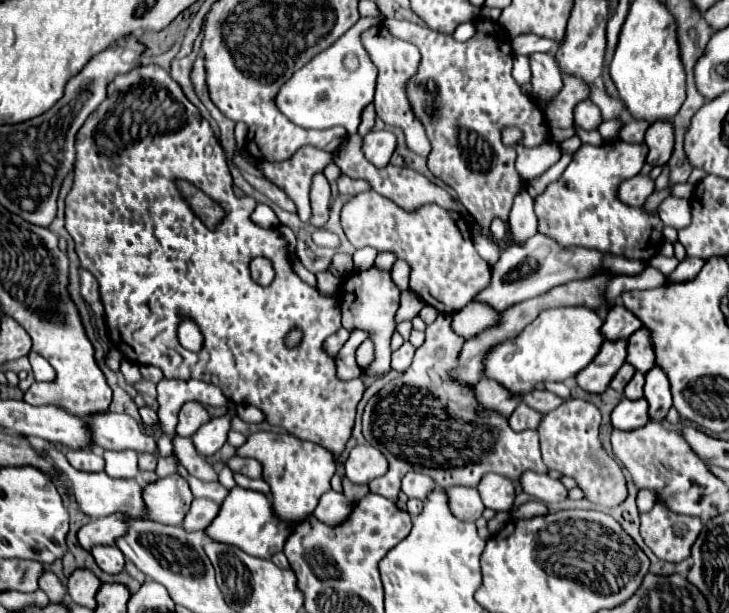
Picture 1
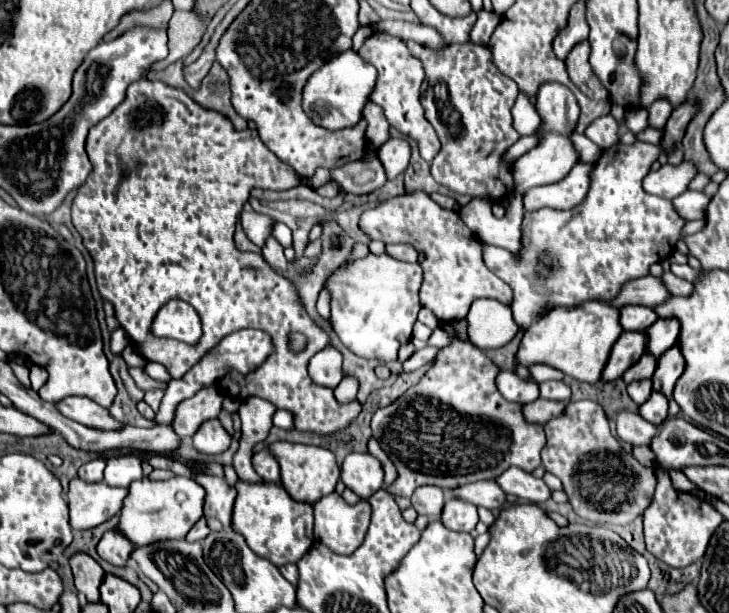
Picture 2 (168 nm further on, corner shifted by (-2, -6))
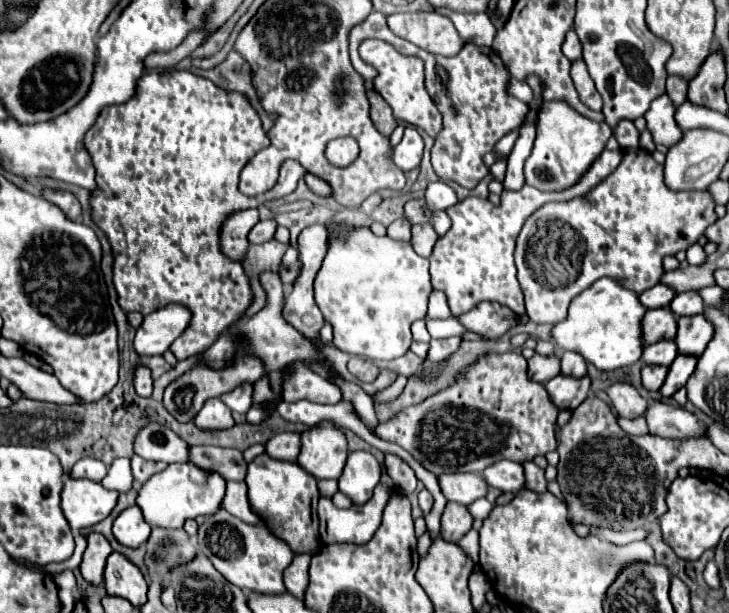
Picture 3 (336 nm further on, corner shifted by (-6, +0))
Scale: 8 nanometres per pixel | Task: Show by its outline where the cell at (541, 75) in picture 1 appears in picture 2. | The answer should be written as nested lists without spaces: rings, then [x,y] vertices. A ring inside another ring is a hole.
[[[548,82],[548,84],[540,86],[540,90],[538,90],[536,110],[542,120],[540,128],[538,128],[540,142],[532,150],[528,150],[522,158],[518,158],[512,166],[514,188],[520,194],[524,194],[526,190],[530,190],[534,186],[546,186],[546,184],[560,182],[572,170],[572,166],[578,162],[578,152],[570,140],[570,136],[578,124],[578,116],[580,116],[580,108],[578,108],[574,94],[562,84]]]

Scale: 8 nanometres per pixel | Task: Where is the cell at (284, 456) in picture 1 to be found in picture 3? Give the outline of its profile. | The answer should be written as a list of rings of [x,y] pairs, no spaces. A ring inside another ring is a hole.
[[[322,422],[320,426],[316,426],[314,430],[310,432],[304,432],[300,436],[300,454],[298,454],[298,464],[310,474],[314,476],[316,480],[338,480],[340,474],[342,474],[342,468],[346,464],[346,456],[348,456],[348,450],[346,450],[346,438],[344,434],[330,422]]]

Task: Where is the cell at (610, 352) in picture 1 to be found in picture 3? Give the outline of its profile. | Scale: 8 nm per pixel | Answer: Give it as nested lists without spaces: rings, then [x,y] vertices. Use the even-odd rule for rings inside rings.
[[[668,308],[648,310],[642,318],[642,342],[644,346],[660,342],[660,340],[672,340],[676,336],[676,316]]]

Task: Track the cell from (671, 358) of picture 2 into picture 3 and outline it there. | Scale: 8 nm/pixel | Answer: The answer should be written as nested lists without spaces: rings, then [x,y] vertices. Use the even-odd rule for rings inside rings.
[[[704,316],[678,318],[678,332],[674,338],[678,354],[700,356],[710,338],[712,338],[712,324],[708,324]]]

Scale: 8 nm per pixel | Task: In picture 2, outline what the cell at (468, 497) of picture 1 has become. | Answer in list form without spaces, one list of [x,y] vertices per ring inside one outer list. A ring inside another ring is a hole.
[[[448,498],[444,504],[440,520],[448,530],[472,532],[474,526],[478,524],[478,512],[476,512],[474,504],[462,502],[458,498]]]

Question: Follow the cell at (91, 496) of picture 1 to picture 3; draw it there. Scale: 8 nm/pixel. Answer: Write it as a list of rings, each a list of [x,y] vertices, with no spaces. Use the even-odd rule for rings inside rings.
[[[66,478],[62,490],[62,512],[72,530],[102,522],[118,502],[120,492],[106,490],[92,480]]]

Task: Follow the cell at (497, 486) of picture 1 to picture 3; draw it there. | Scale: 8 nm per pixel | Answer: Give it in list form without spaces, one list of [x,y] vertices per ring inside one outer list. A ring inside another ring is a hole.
[[[448,474],[440,476],[440,488],[446,500],[472,504],[478,498],[486,498],[488,484],[482,474]]]

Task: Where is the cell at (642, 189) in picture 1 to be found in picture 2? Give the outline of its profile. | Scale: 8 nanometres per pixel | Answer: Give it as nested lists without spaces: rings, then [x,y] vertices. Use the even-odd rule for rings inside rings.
[[[684,160],[680,166],[664,164],[660,170],[650,172],[644,178],[644,190],[654,196],[662,196],[668,200],[674,200],[676,196],[684,194],[688,190],[688,184],[698,174],[696,166],[692,166],[688,160]]]

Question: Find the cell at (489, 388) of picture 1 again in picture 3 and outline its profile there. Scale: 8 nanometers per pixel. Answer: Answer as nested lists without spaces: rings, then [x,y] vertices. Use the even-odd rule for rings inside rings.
[[[534,354],[528,360],[528,376],[530,376],[530,380],[534,380],[538,384],[552,380],[554,376],[558,376],[558,372],[560,372],[560,358],[558,356],[544,358],[544,356]]]

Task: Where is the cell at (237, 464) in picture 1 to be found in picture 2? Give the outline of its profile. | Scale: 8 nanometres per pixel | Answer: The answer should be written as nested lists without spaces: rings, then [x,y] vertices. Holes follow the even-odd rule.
[[[268,448],[256,452],[256,454],[252,456],[252,464],[254,464],[254,470],[258,472],[258,476],[260,476],[262,480],[280,482],[280,470],[278,470],[280,466],[278,466],[274,454],[272,454]]]

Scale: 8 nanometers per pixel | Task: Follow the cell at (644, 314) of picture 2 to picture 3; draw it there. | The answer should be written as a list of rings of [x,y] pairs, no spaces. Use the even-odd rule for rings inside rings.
[[[656,284],[640,294],[640,304],[648,310],[652,308],[666,308],[676,294],[670,288],[664,288],[664,284]]]

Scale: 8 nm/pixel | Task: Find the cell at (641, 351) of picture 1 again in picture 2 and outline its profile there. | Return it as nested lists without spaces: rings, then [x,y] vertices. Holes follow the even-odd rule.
[[[658,318],[648,330],[648,352],[654,354],[656,358],[660,358],[660,354],[664,354],[664,350],[668,350],[670,346],[674,346],[678,342],[678,334],[680,334],[680,322],[676,322],[676,318]]]

